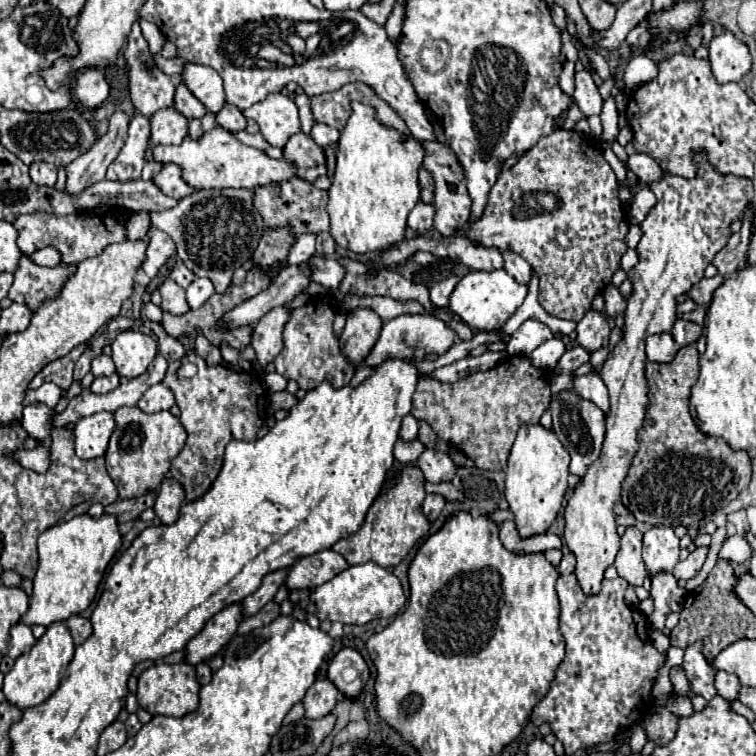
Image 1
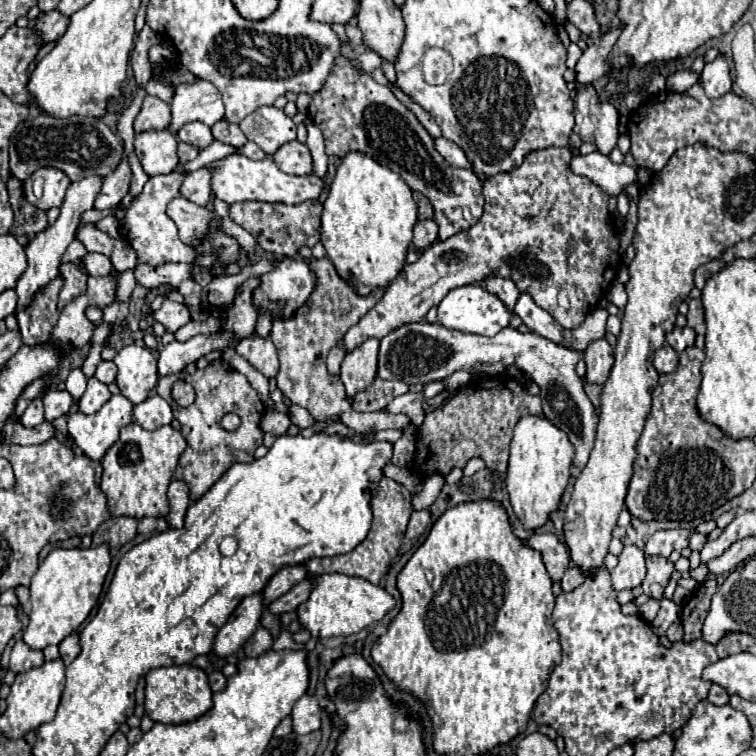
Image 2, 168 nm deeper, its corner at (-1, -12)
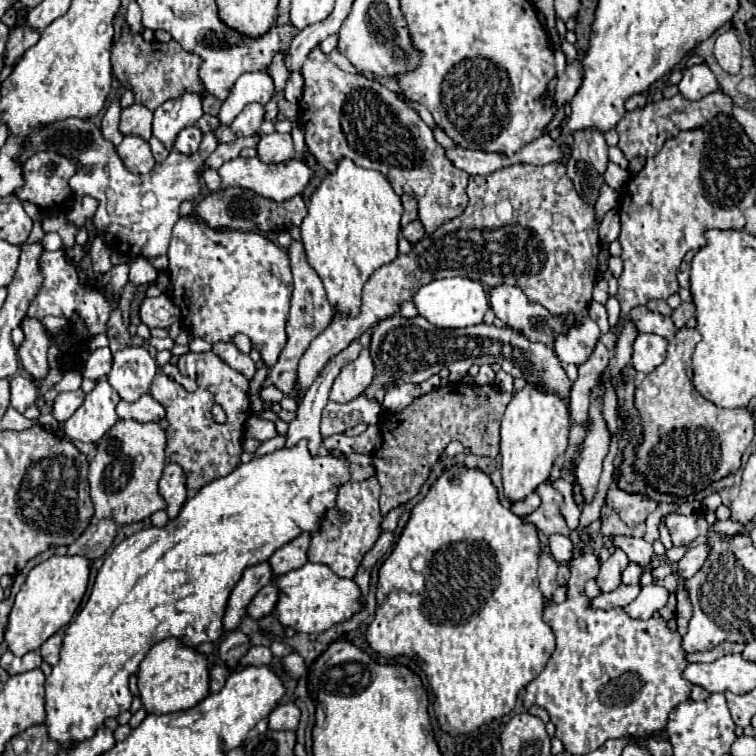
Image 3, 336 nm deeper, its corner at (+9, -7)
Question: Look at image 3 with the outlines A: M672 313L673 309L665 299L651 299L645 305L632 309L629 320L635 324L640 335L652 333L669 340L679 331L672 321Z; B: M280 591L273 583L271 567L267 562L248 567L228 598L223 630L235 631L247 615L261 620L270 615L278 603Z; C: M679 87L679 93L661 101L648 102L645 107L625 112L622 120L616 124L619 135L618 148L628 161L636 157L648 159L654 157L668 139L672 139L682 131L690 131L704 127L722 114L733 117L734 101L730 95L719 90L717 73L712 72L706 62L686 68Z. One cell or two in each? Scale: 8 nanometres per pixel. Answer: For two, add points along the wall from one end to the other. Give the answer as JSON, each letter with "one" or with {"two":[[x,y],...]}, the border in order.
{"A":{"two":[[644,305],[654,312],[656,311],[670,317]]},"B":{"two":[[272,582],[268,582],[250,600],[246,607],[247,614]]},"C":{"two":[[718,90],[714,90],[696,100],[690,100],[679,93]]}}

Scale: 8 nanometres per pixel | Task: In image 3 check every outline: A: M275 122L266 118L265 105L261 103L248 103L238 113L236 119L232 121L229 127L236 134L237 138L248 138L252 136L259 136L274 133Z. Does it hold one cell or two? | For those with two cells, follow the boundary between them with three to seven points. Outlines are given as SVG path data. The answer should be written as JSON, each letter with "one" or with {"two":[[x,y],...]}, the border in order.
{"A":"one"}

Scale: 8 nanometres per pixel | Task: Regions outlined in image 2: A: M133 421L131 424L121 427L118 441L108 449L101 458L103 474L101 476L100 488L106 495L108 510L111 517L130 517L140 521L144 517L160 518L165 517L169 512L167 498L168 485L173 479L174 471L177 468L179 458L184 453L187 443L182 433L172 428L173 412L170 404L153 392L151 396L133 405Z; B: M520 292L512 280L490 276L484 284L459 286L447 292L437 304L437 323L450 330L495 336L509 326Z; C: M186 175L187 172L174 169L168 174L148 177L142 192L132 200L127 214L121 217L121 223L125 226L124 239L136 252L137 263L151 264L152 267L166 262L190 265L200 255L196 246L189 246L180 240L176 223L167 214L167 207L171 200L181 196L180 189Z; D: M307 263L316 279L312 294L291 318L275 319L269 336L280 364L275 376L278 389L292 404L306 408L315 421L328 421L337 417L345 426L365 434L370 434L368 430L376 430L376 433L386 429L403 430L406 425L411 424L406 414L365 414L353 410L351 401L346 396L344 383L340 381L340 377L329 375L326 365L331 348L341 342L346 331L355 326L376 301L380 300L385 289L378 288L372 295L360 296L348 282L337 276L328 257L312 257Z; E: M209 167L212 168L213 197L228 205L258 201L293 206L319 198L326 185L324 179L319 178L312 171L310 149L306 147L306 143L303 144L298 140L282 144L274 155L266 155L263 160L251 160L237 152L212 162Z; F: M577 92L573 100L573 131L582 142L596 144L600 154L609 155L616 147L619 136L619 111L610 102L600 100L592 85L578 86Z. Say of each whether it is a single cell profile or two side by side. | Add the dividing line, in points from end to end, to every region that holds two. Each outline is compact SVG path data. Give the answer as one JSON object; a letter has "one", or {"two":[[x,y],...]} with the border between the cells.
{"A":{"two":[[133,421],[135,420],[145,429],[151,430],[161,425],[169,425]]},"B":{"two":[[484,284],[498,298],[512,312]]},"C":"one","D":"one","E":{"two":[[271,155],[270,157],[273,162],[286,173],[296,175],[313,173]]},"F":"one"}

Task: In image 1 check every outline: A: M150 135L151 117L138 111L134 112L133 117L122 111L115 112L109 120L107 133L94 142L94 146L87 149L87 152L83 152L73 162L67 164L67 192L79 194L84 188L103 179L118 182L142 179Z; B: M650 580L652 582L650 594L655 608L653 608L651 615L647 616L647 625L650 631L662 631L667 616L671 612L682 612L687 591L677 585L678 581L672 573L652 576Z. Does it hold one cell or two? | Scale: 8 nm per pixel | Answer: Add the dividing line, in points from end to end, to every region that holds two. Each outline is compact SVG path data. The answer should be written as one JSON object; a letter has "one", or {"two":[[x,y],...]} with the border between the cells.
{"A":{"two":[[132,117],[126,129],[127,135],[122,148],[106,169],[106,178]]},"B":"one"}

